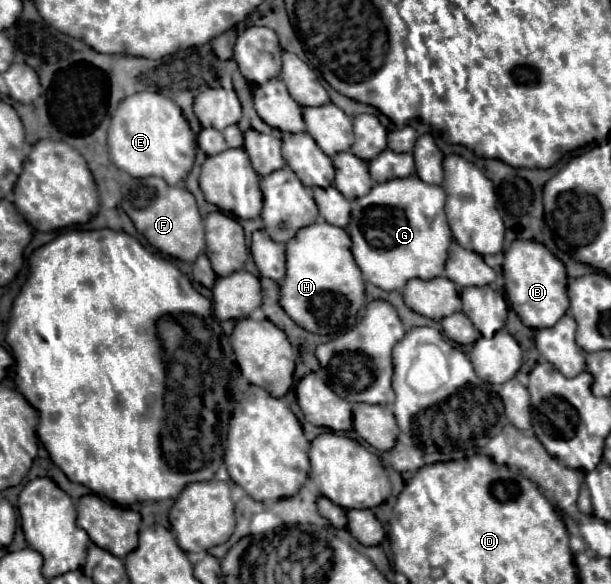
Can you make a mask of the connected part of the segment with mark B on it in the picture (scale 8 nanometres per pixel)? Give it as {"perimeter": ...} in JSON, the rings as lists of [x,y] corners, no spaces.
{"perimeter":[[[521,239],[513,241],[509,251],[505,253],[503,277],[505,277],[505,291],[511,309],[531,329],[553,327],[553,323],[557,323],[557,319],[561,319],[569,309],[569,297],[565,295],[565,287],[567,287],[565,267],[541,243],[521,241]]]}

